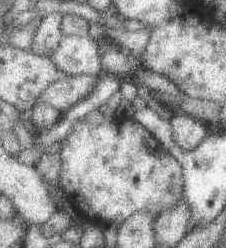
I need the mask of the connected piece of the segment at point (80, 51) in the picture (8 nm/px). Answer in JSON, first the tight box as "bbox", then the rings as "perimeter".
{"bbox":[52,35,105,75],"perimeter":[[[65,35],[52,56],[65,75],[102,75],[105,64],[101,42],[92,36]]]}

